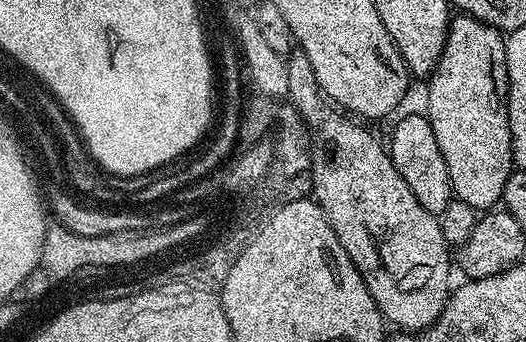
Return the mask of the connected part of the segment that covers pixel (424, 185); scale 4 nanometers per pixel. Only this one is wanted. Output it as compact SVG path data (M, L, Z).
M410 113L395 123L390 141L388 140L388 152L396 171L400 171L400 179L408 183L408 188L412 195L416 195L420 207L437 215L444 211L444 207L448 207L452 199L448 163L444 163L444 155L440 155L440 143L436 143L430 118L418 113Z

